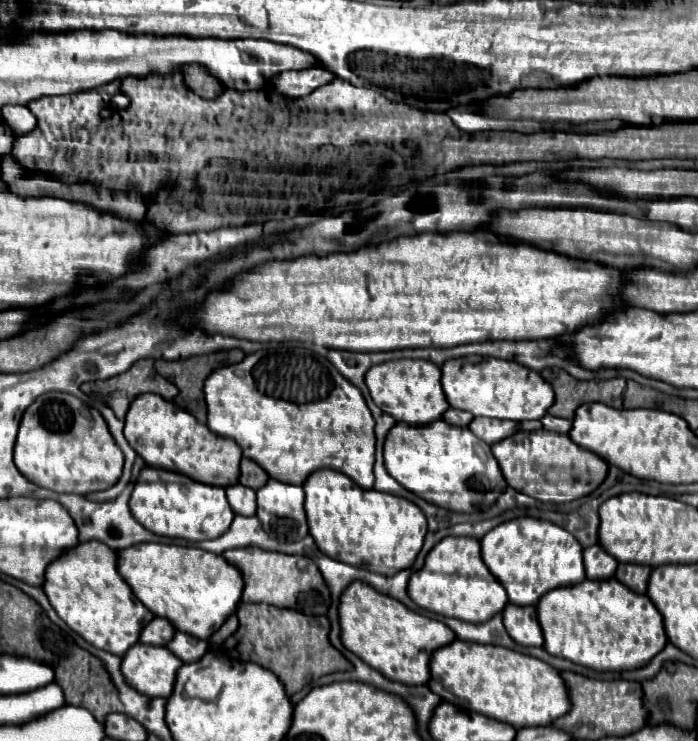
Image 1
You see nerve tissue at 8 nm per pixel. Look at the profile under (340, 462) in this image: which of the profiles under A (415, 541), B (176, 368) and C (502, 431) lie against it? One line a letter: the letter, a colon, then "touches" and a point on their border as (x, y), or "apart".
A: touches (343, 474)
B: touches (204, 392)
C: apart

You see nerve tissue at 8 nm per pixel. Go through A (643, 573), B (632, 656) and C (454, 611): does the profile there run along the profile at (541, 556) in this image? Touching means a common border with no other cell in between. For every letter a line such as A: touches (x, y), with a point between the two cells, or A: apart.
A: apart
B: touches (557, 587)
C: touches (491, 572)

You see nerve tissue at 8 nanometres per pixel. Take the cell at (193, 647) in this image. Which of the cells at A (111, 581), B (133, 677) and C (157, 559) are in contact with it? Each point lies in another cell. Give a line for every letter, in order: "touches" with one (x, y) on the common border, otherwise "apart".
A: apart
B: touches (174, 653)
C: touches (191, 634)

